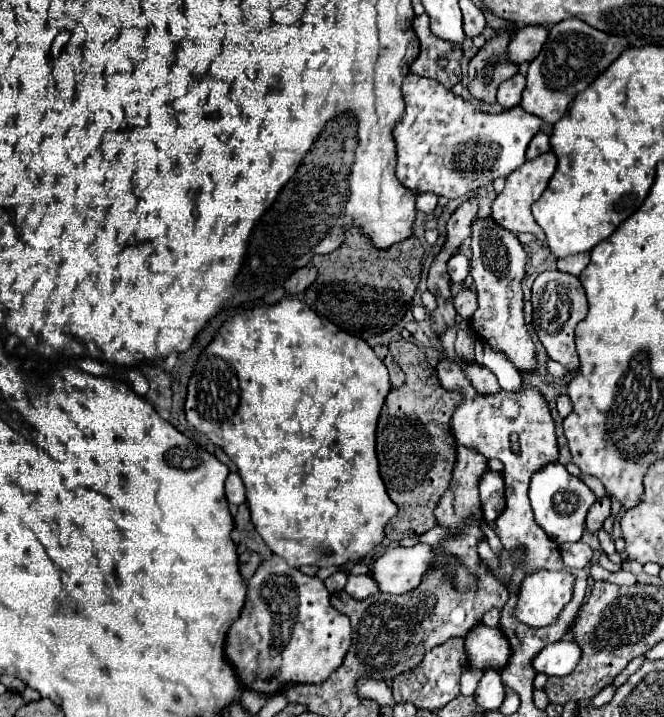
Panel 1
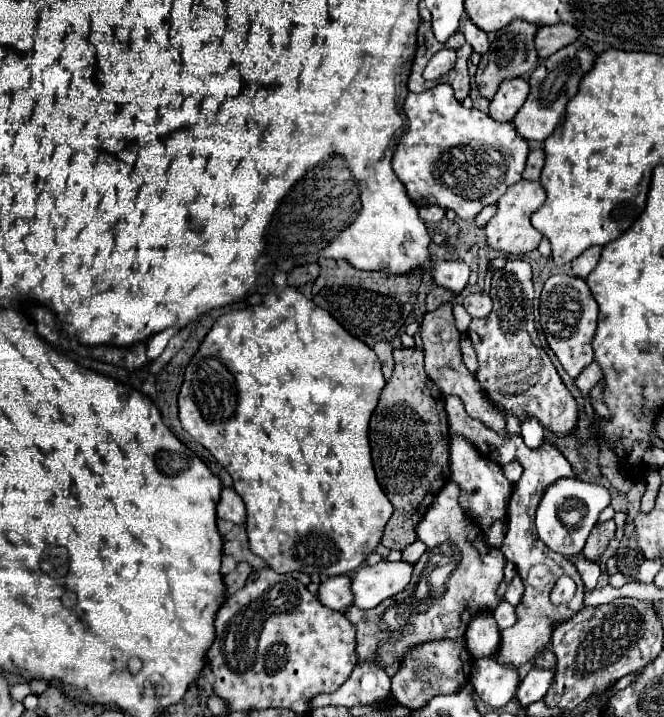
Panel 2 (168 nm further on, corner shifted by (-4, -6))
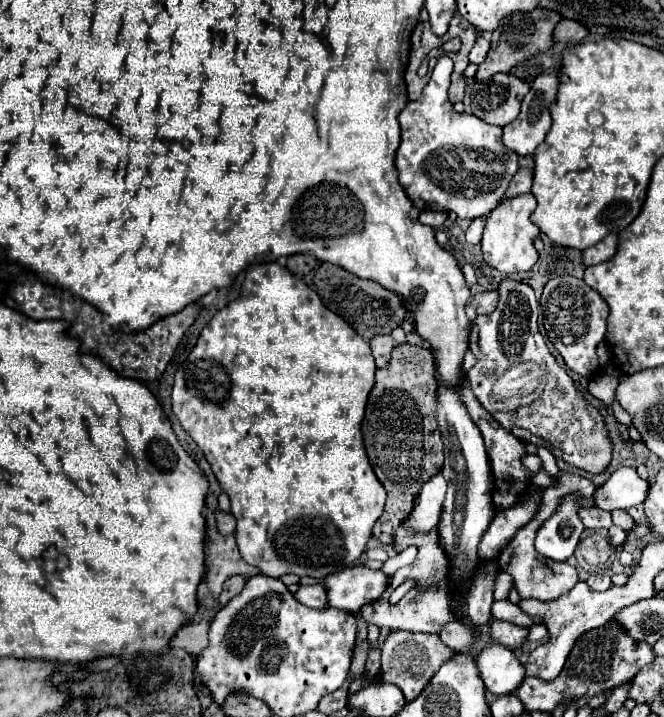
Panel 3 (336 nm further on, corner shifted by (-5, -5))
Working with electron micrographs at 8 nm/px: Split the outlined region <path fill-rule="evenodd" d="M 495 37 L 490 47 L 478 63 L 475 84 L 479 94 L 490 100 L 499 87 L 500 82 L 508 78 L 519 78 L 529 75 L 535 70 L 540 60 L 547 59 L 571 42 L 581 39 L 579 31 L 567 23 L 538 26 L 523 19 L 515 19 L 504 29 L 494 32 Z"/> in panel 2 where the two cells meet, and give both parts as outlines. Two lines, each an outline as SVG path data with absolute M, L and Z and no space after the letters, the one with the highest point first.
M515 19L504 29L494 32L495 37L490 42L489 50L481 57L475 74L475 84L480 95L490 100L497 92L500 82L508 78L524 77L535 70L535 66L540 63L535 43L539 29L538 25Z
M567 23L540 26L535 38L537 54L540 60L547 59L552 53L578 39L581 39L579 31Z

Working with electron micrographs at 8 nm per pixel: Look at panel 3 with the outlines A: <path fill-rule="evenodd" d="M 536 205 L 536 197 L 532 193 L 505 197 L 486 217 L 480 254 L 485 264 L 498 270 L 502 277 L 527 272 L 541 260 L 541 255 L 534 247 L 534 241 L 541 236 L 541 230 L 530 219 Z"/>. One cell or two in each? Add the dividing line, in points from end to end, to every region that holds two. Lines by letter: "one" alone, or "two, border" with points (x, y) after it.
A: one

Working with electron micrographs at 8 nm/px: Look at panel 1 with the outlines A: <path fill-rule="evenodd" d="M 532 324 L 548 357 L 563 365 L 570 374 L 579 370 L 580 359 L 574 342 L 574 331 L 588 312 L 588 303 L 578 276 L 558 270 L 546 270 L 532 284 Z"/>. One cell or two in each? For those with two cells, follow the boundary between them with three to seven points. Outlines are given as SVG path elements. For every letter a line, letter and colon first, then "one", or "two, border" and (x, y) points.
A: one

